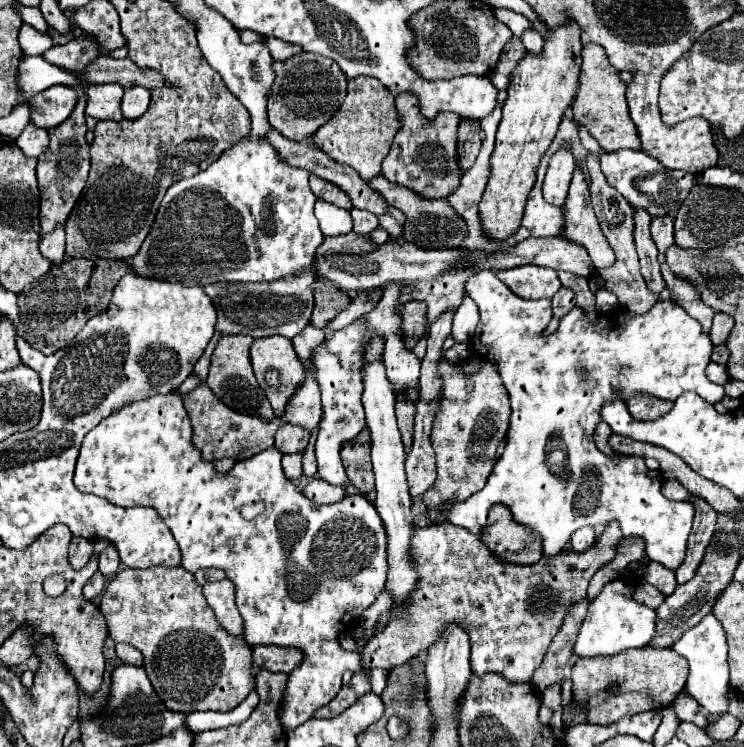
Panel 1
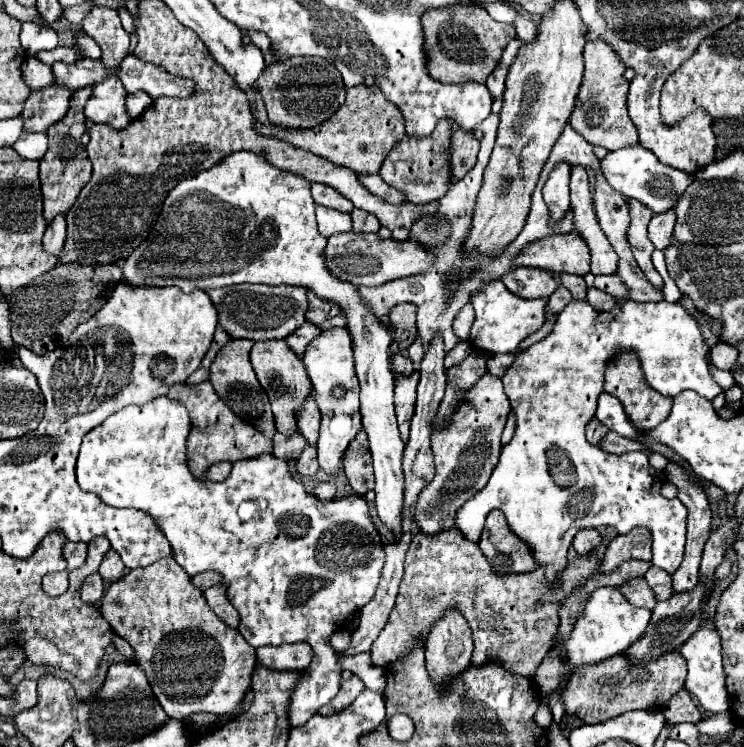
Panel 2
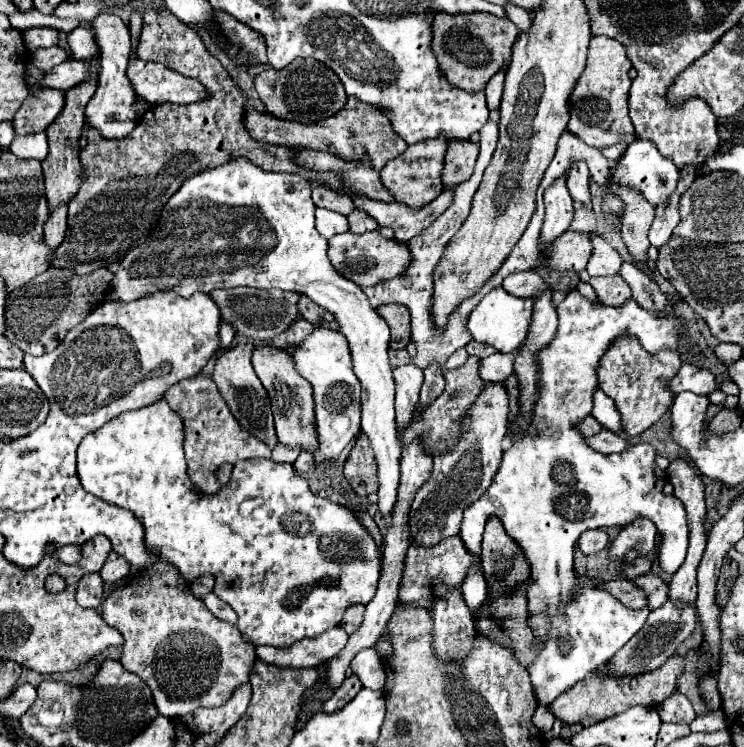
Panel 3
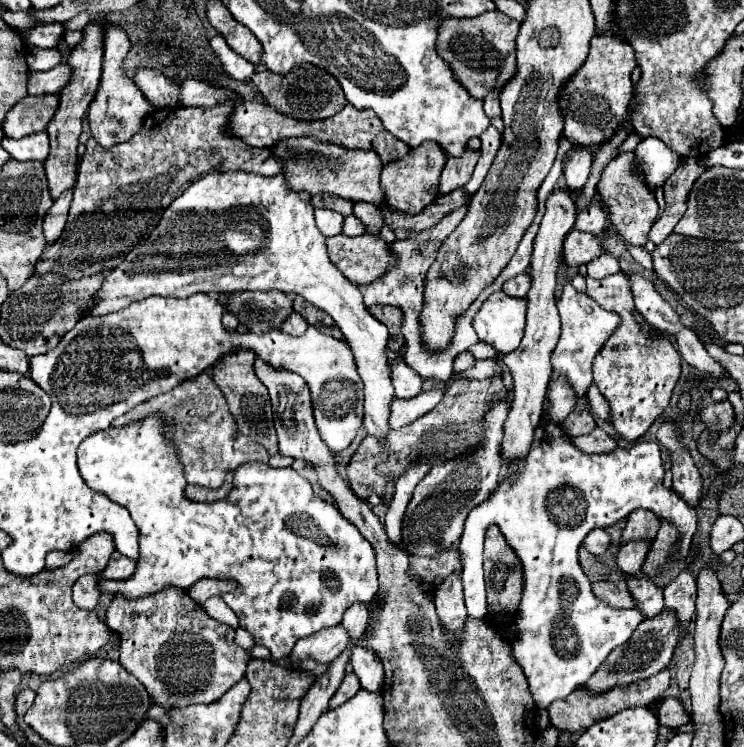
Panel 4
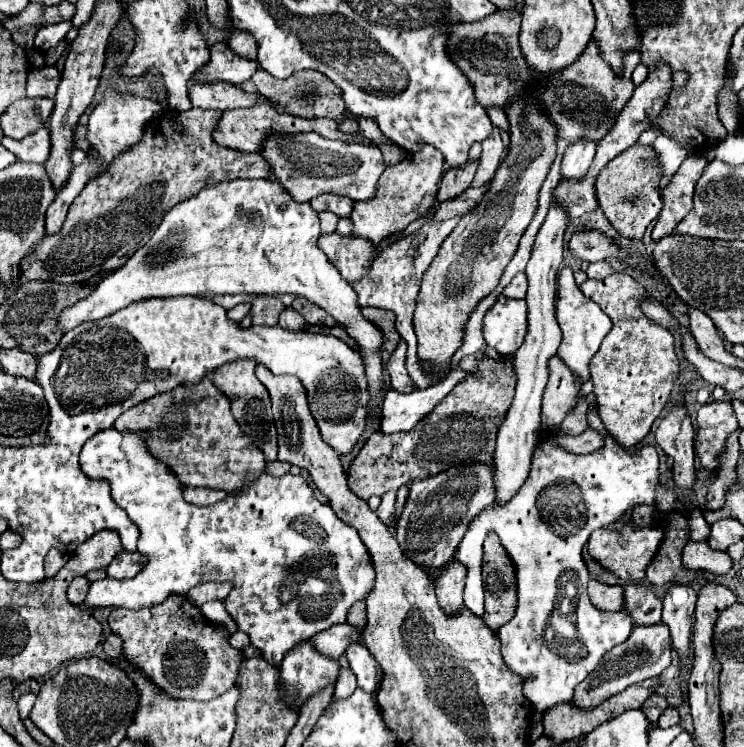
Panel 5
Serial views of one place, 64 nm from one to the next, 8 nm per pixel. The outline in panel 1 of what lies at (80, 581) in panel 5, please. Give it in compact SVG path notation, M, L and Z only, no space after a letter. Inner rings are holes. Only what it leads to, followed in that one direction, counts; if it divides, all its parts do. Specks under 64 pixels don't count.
M94 572L94 576L84 586L84 598L86 600L96 600L104 592L104 584L106 584L104 574L102 572Z

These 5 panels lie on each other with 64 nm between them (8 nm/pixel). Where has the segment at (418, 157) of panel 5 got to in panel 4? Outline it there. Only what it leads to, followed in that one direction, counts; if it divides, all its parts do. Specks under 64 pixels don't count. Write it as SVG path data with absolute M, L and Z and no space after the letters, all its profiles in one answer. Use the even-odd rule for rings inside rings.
M424 142L418 148L410 148L410 152L404 158L386 164L382 168L382 188L386 192L386 204L398 210L406 210L410 214L418 214L424 206L432 204L438 198L438 180L444 164L444 148L432 142ZM356 204L354 206L354 214L368 226L368 232L370 234L378 234L378 230L384 226L382 222L382 216L378 214L376 206L374 204Z

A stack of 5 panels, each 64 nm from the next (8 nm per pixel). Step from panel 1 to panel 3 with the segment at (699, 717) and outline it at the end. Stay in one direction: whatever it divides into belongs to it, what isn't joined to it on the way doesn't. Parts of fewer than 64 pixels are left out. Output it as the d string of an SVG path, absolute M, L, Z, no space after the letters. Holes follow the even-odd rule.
M674 692L670 698L666 698L662 702L662 706L658 708L658 714L664 722L686 722L686 724L690 724L696 718L692 702L682 692Z

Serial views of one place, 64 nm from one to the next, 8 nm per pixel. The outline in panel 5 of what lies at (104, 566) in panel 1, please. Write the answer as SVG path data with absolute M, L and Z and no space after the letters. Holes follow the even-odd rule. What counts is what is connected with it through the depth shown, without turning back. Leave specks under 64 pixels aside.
M120 552L120 556L114 556L112 564L106 568L106 574L110 578L134 578L142 564L146 562L146 558L140 552Z

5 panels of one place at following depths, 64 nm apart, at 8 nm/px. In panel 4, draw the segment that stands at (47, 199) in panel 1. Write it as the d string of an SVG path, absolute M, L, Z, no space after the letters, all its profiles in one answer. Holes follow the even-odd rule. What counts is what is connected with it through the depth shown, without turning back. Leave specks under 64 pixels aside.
M102 16L98 20L94 20L92 24L88 24L84 28L84 42L70 52L68 64L72 66L74 74L72 74L72 80L68 82L68 86L62 88L60 108L46 128L48 136L50 136L50 154L44 160L44 170L46 170L52 200L58 200L64 190L70 190L76 184L76 174L78 174L78 152L76 152L76 148L78 148L78 138L80 138L80 132L82 132L82 118L84 118L84 114L88 110L88 104L92 102L92 98L98 90L100 72L102 72L102 52L104 52L102 50L102 26L104 26Z

